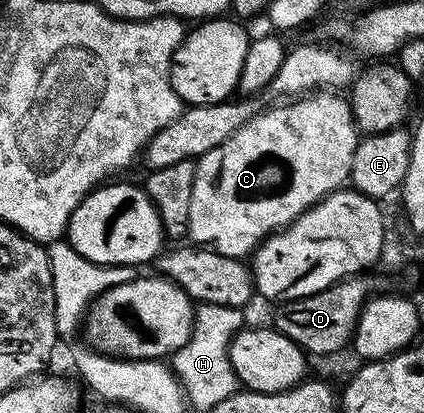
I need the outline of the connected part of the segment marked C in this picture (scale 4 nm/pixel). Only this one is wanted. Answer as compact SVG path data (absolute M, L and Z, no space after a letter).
M319 88L305 96L298 96L293 100L283 101L286 102L283 106L274 106L271 110L263 109L255 114L253 118L248 119L236 132L232 132L232 136L228 136L228 140L224 140L224 144L212 148L212 152L204 152L204 156L197 159L194 167L192 208L188 208L189 241L200 247L210 247L211 250L222 253L224 256L241 260L245 259L247 256L253 255L254 251L258 249L258 245L262 243L262 239L270 237L276 230L289 226L305 210L315 206L326 194L331 194L333 190L345 187L350 177L353 153L356 152L360 141L360 131L354 125L354 113L350 110L349 101L343 95L341 98L338 94L341 93L335 92L330 88Z

